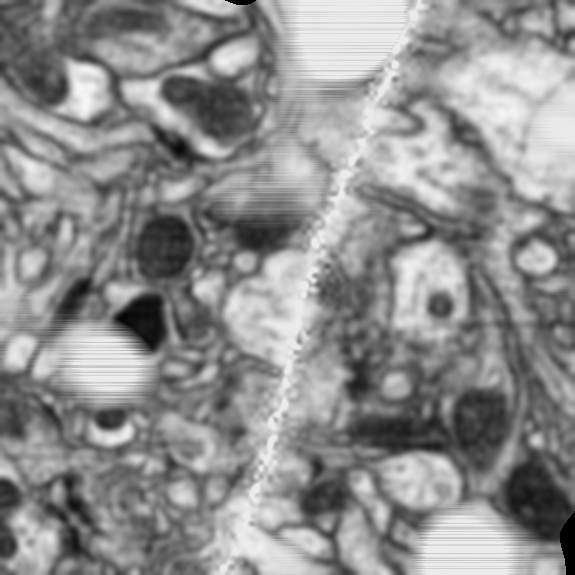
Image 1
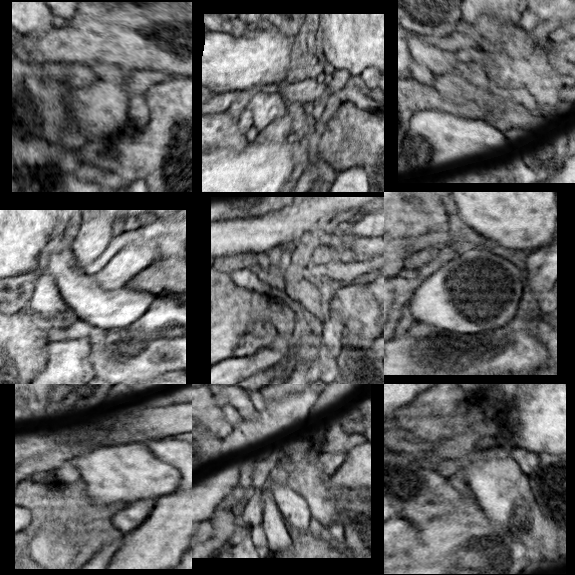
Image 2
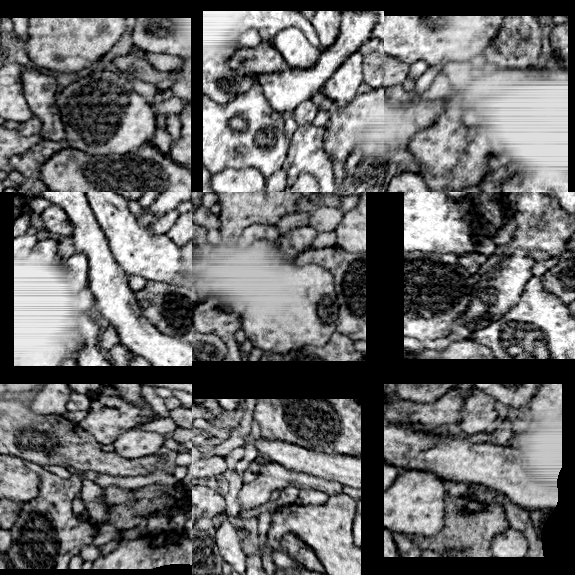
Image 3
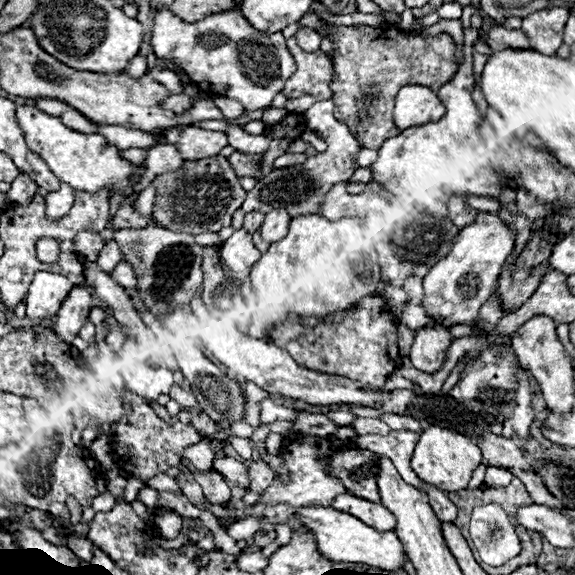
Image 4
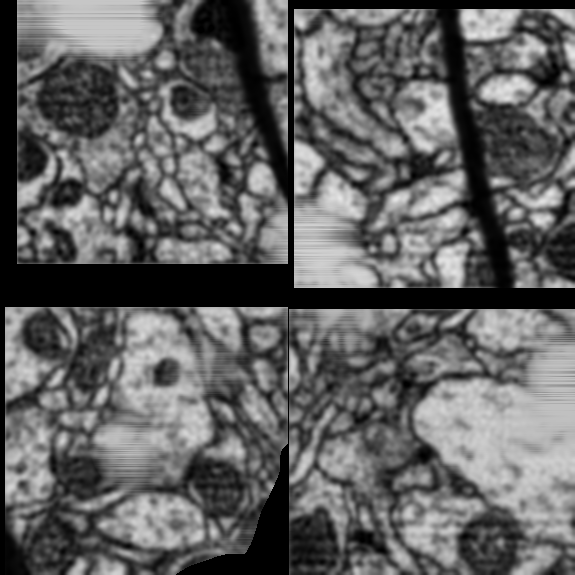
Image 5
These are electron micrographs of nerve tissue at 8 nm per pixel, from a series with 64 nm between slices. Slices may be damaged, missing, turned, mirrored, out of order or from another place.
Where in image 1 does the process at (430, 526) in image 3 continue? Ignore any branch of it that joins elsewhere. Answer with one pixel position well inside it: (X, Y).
(418, 481)

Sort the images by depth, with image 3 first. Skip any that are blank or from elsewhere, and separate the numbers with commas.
3, 2, 4, 1, 5

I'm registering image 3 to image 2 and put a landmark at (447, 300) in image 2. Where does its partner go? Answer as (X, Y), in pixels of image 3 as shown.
(127, 123)

